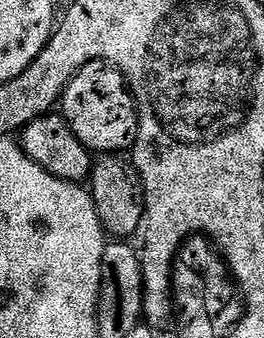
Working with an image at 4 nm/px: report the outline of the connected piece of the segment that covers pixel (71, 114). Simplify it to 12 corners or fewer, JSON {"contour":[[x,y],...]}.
{"contour":[[95,60],[59,105],[94,154],[128,150],[138,106],[118,66]]}

